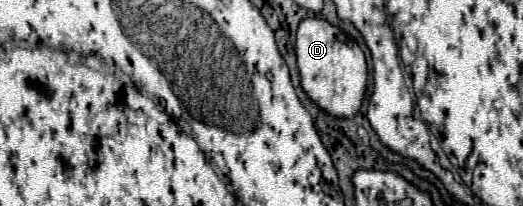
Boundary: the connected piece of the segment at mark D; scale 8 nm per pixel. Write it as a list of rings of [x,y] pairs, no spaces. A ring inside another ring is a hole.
[[[305,17],[297,29],[295,55],[303,91],[333,117],[355,117],[367,89],[367,61],[361,47],[323,17]]]

